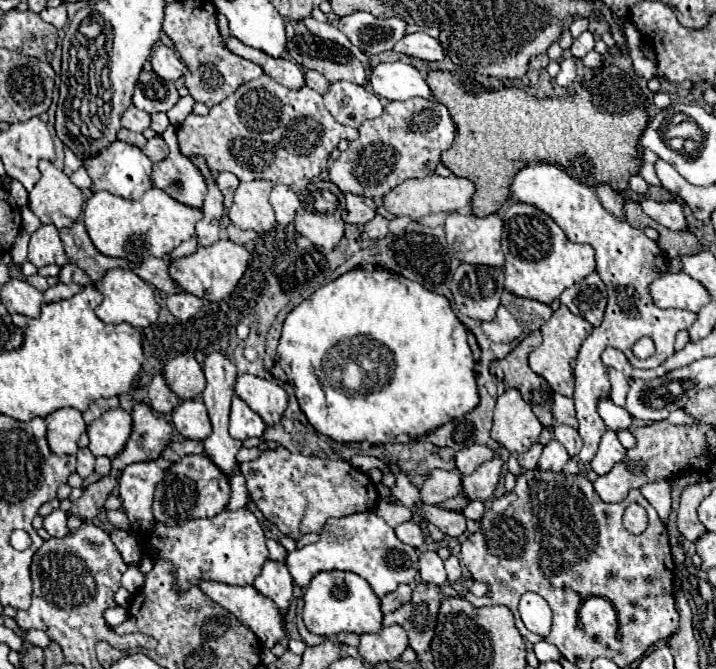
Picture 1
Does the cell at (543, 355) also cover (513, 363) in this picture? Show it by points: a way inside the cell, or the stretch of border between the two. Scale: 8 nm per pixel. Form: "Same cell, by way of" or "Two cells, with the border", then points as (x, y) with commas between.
Two cells, with the border (539, 330), (543, 340), (535, 350), (530, 352), (528, 357), (529, 366), (538, 376), (546, 380), (555, 393)

